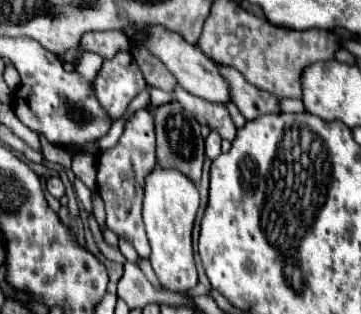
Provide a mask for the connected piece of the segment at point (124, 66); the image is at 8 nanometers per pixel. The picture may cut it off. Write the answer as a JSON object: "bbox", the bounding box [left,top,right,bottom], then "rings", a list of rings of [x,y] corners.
{"bbox":[94,53,146,119],"rings":[[[118,53],[112,59],[104,59],[100,73],[94,79],[94,89],[100,105],[118,119],[124,115],[128,103],[146,89],[146,79],[130,53]]]}

